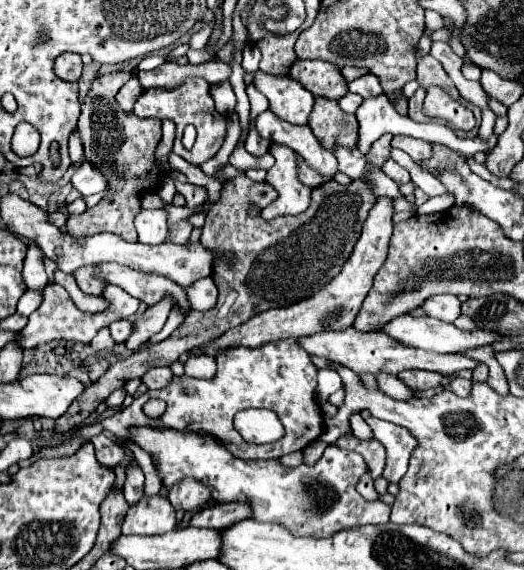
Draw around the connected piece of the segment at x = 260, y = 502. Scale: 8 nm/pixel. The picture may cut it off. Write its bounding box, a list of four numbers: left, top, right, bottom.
[131,427,391,537]

